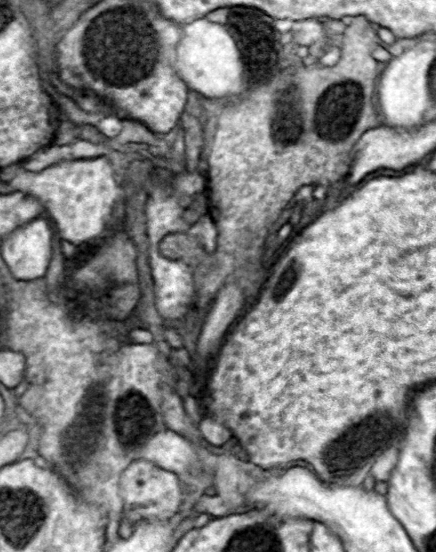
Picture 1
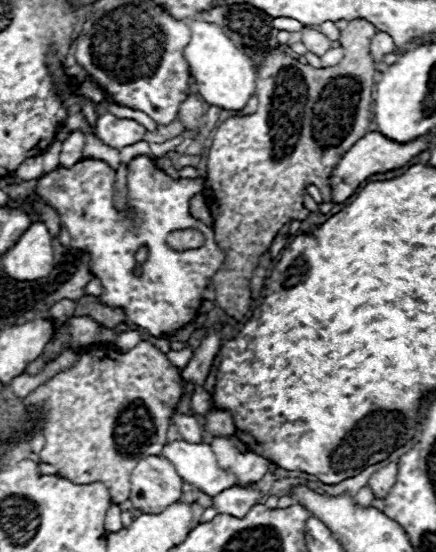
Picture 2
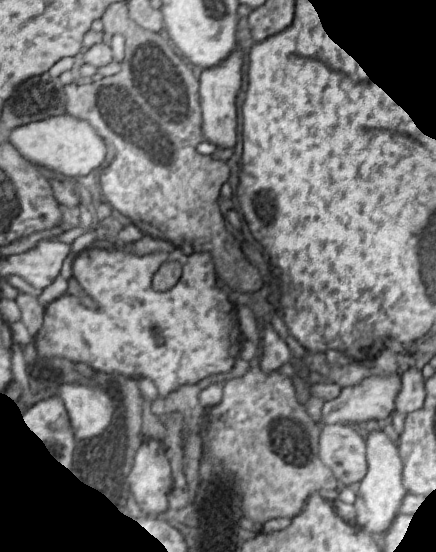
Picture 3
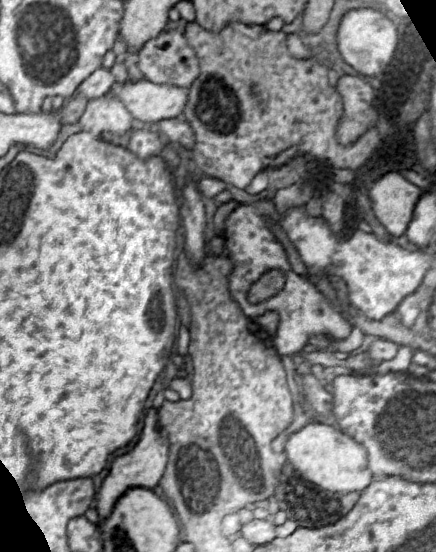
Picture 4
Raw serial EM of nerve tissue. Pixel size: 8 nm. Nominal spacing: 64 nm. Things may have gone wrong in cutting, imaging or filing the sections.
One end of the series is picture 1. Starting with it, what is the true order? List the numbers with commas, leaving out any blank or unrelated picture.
1, 4, 2, 3

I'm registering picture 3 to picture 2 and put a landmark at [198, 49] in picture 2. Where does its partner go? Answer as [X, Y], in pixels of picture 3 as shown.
[27, 151]

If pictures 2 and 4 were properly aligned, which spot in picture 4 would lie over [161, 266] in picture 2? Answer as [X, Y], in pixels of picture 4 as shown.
[272, 256]

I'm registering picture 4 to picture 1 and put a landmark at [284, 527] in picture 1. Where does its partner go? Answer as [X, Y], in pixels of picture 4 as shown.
[35, 92]

